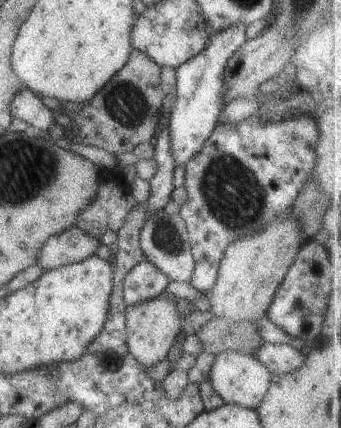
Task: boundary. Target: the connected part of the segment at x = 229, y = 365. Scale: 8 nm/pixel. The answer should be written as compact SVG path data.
M230 350L217 353L213 357L206 380L224 404L236 404L256 411L268 389L271 375L254 355Z

